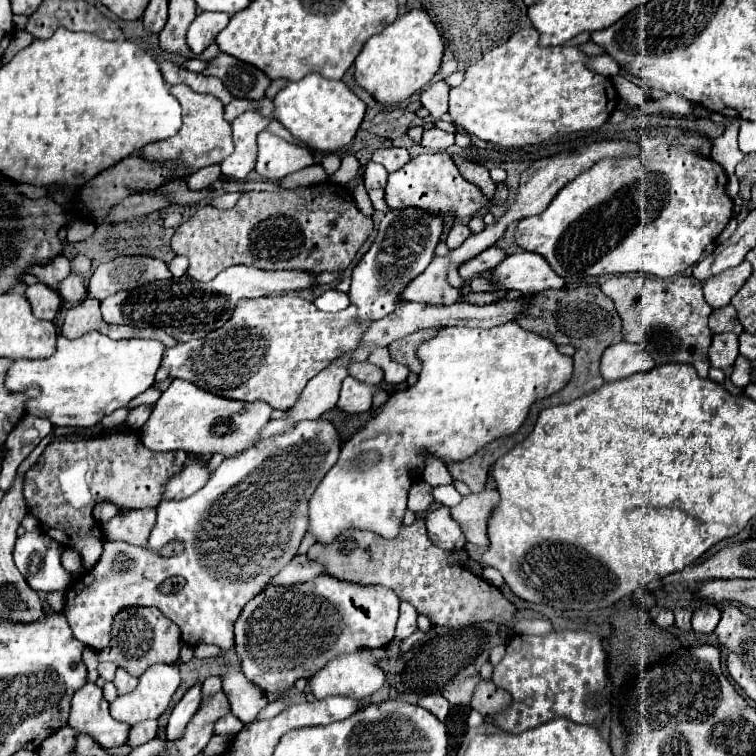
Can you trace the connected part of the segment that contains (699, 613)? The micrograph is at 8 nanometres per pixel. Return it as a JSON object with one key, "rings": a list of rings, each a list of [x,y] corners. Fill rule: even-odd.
{"rings":[[[707,605],[707,609],[697,609],[691,615],[691,627],[699,633],[713,633],[713,629],[717,627],[721,617],[719,609],[711,609],[711,605]]]}

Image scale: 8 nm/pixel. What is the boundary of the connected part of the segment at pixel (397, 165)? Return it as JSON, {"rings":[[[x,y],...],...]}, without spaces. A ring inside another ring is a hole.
{"rings":[[[387,147],[387,149],[377,149],[373,153],[373,161],[381,163],[389,173],[401,169],[405,163],[409,163],[409,153],[405,147]]]}

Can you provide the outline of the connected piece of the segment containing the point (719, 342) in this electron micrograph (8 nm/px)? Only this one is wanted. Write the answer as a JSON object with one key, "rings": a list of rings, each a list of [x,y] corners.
{"rings":[[[735,333],[713,335],[713,343],[709,347],[711,367],[717,367],[717,369],[731,367],[737,357],[739,357],[739,339]]]}

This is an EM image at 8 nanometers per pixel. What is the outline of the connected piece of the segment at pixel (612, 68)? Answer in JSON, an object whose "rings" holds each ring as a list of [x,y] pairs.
{"rings":[[[599,55],[599,57],[591,57],[589,59],[589,67],[593,69],[593,71],[597,71],[597,73],[603,73],[603,75],[607,75],[607,77],[613,77],[613,75],[617,75],[619,73],[619,65],[613,61],[613,57],[611,55]]]}

